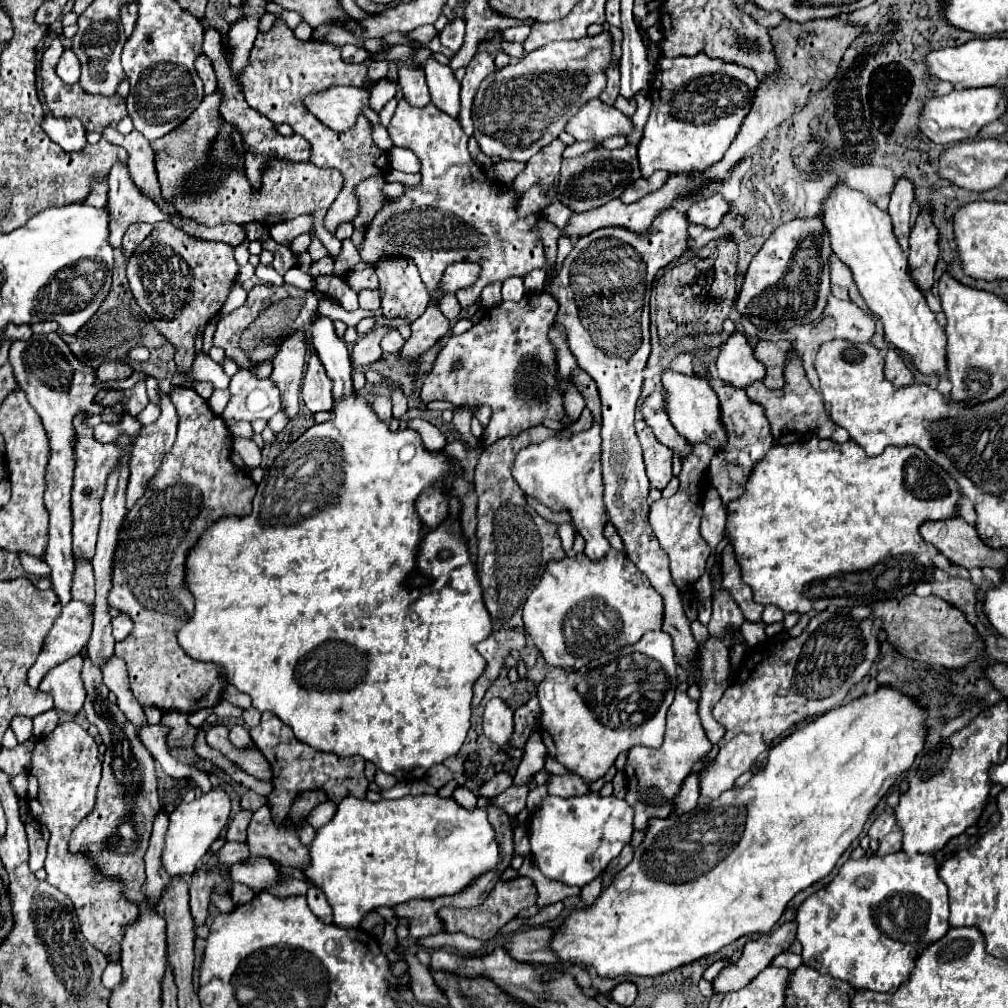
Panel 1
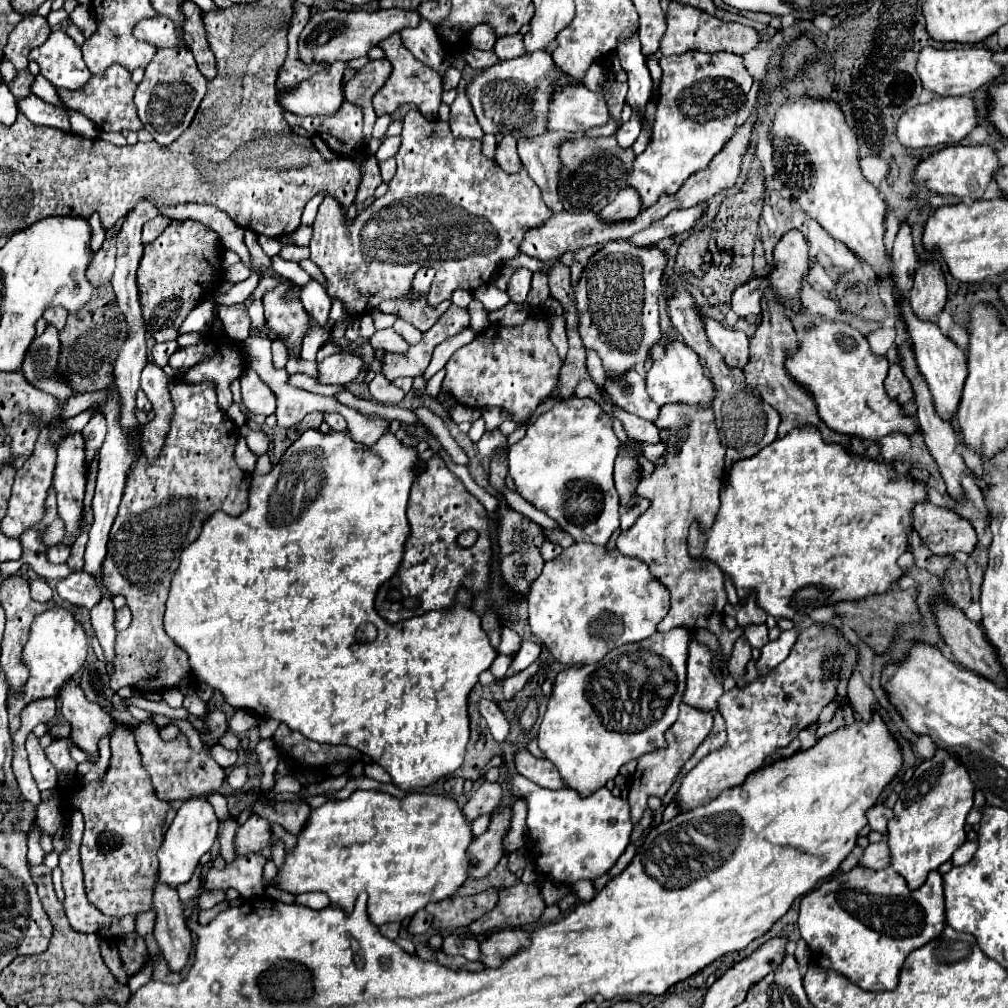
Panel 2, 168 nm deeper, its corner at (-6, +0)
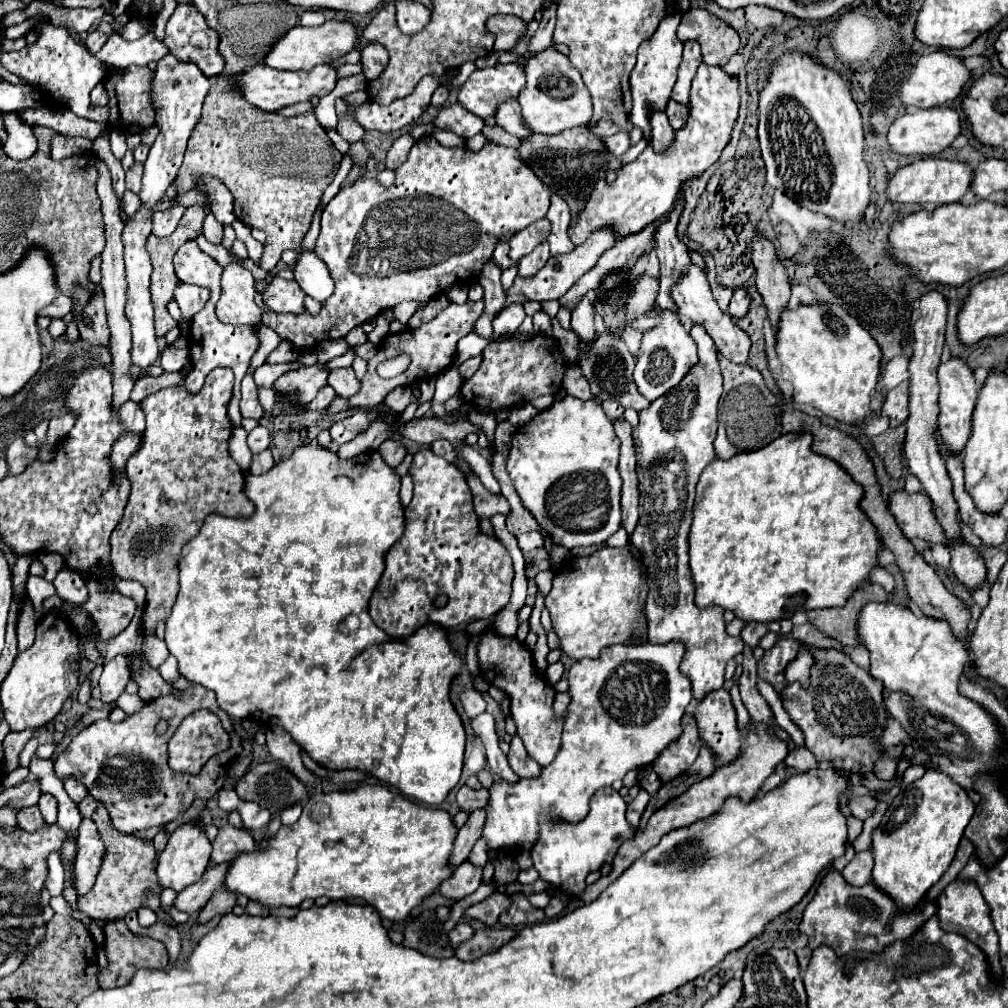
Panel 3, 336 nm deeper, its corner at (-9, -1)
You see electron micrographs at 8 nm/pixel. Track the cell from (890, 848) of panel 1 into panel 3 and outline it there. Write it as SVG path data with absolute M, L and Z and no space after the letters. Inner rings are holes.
M862 851L862 853L856 853L856 857L844 867L842 877L846 879L848 885L862 887L870 881L870 873L872 873L872 853Z

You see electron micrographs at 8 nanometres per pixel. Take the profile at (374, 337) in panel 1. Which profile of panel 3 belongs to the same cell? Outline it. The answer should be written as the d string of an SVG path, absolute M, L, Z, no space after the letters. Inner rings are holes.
M318 365L312 367L300 367L296 371L288 371L280 375L274 383L276 395L296 395L296 405L310 403L320 387L326 385L328 371L320 369Z

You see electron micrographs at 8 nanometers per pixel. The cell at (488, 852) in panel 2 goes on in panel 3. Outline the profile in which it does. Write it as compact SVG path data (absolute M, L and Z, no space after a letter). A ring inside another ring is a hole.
M464 861L452 875L450 879L446 879L442 885L440 885L440 893L442 897L446 899L452 899L452 901L460 901L464 899L466 895L474 893L482 883L482 869L474 867L472 863Z

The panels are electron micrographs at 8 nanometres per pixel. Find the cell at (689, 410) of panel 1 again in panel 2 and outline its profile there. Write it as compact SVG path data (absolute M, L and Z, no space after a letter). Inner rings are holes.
M683 342L669 344L665 358L653 362L653 366L647 372L647 392L659 406L685 404L685 406L695 406L701 410L707 410L709 406L713 406L713 400L717 396L715 386L711 378L707 376L701 360Z

